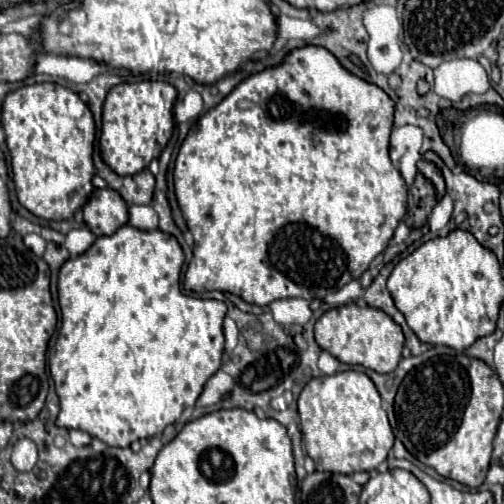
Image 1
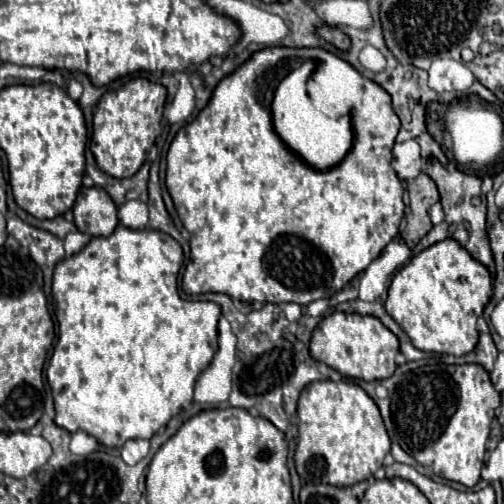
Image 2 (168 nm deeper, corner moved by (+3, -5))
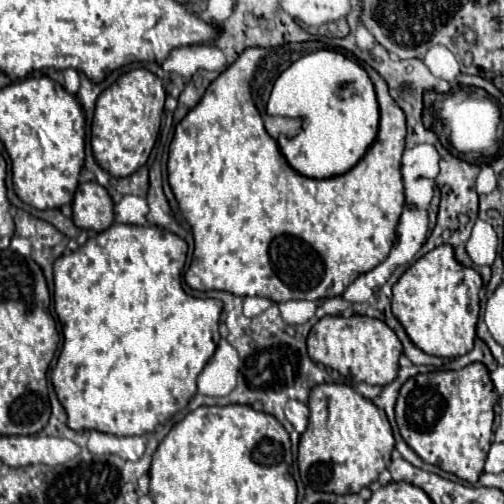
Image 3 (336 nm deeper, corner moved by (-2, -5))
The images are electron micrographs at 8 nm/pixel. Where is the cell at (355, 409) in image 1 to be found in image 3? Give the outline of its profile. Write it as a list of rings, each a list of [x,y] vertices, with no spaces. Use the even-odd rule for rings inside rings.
[[[346,384],[314,386],[308,408],[308,428],[300,436],[298,450],[298,468],[304,486],[334,494],[350,494],[372,486],[378,474],[388,468],[395,448],[392,428],[382,408]]]

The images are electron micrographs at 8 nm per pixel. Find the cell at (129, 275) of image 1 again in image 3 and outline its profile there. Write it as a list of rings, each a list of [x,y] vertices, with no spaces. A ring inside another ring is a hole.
[[[112,224],[108,230],[88,238],[84,246],[76,252],[64,254],[54,262],[54,310],[62,324],[64,346],[58,356],[56,368],[52,370],[52,384],[58,394],[60,404],[68,414],[68,426],[76,432],[82,430],[98,430],[112,436],[142,436],[154,432],[158,424],[164,424],[178,410],[186,408],[190,398],[196,394],[196,378],[206,366],[206,362],[214,356],[216,346],[220,342],[218,320],[222,312],[222,302],[214,298],[194,298],[182,290],[182,268],[186,264],[186,242],[158,226],[128,226],[128,224]]]

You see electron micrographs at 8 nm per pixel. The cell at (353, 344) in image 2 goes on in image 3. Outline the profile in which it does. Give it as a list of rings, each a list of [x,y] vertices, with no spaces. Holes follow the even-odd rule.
[[[354,314],[350,318],[324,316],[314,324],[314,328],[308,334],[308,356],[318,364],[324,364],[324,366],[328,366],[332,370],[338,370],[342,376],[352,378],[352,382],[356,382],[356,384],[358,382],[366,382],[366,384],[374,384],[374,386],[390,384],[398,374],[400,354],[402,354],[402,344],[394,336],[394,332],[382,320],[368,318],[368,316],[358,316],[358,314]]]

